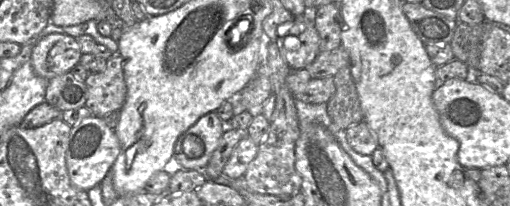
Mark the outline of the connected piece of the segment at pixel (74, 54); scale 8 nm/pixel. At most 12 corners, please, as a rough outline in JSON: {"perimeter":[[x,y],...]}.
{"perimeter":[[74,37],[37,40],[31,64],[49,80],[70,72],[81,55]]}

